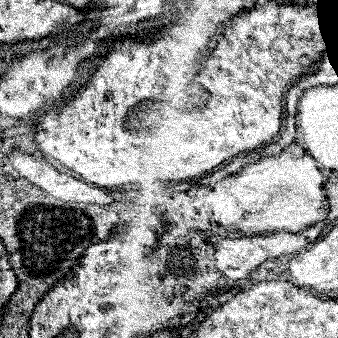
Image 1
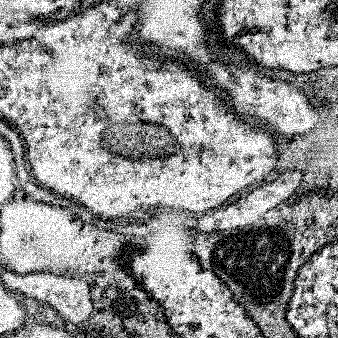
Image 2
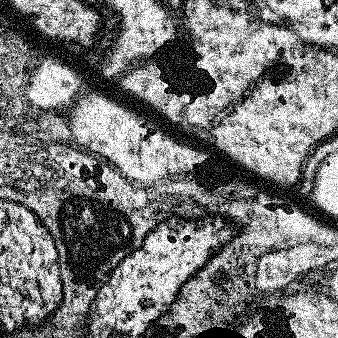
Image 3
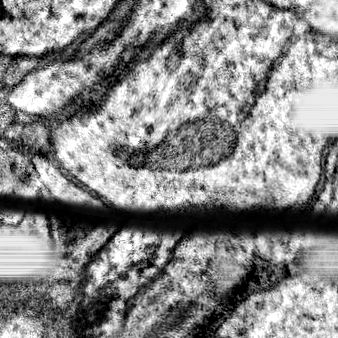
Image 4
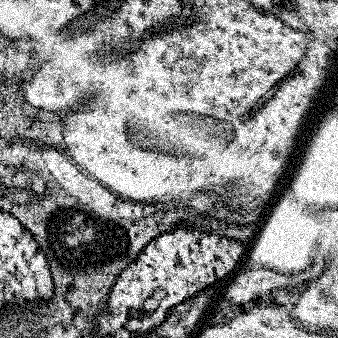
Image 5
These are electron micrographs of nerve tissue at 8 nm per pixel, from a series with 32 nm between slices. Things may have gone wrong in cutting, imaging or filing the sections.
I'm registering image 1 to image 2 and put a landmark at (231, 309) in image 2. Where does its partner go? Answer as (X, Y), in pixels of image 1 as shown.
(69, 280)

